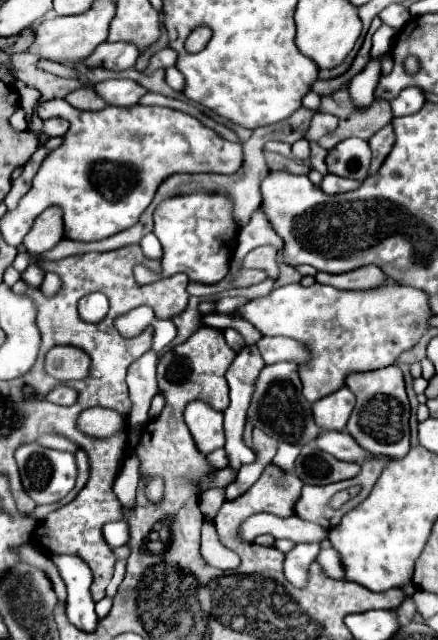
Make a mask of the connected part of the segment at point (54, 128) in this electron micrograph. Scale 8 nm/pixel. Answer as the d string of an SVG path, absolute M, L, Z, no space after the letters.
M47 119L43 121L43 135L45 137L63 137L69 129L69 123L65 119Z

